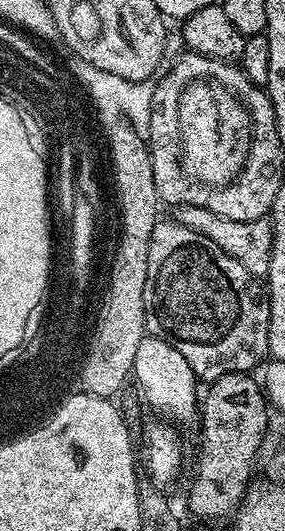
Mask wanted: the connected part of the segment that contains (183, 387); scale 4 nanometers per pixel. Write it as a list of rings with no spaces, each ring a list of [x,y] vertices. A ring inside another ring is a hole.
[[[147,334],[136,349],[136,362],[132,373],[133,379],[138,379],[142,387],[142,396],[158,412],[163,412],[165,419],[170,422],[174,420],[190,420],[199,415],[200,395],[198,396],[199,377],[192,370],[188,358],[180,354],[168,342],[164,342],[159,336]]]

